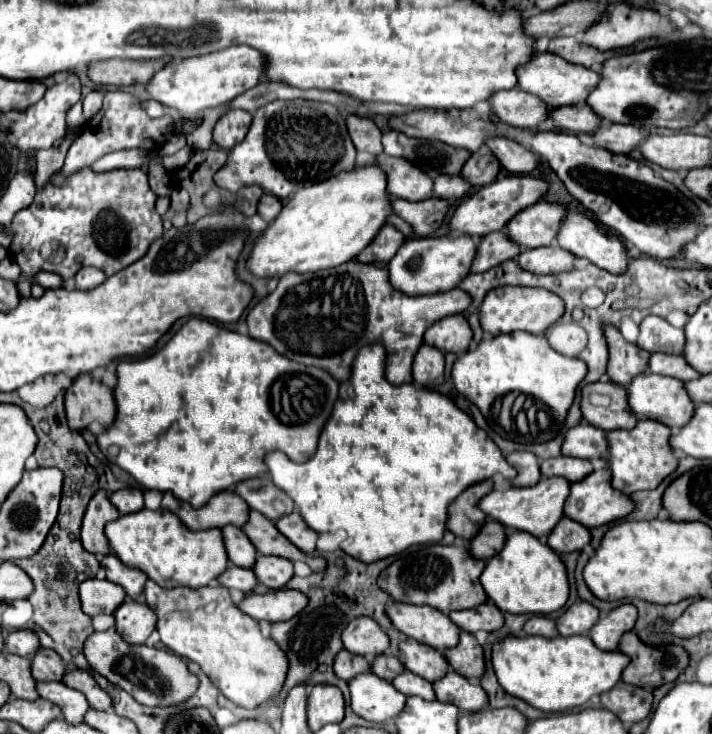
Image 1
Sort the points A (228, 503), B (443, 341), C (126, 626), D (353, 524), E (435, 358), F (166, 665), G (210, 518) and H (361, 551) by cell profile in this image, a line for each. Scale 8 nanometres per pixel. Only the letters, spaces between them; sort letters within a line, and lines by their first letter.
A G
B
C
D H
E
F

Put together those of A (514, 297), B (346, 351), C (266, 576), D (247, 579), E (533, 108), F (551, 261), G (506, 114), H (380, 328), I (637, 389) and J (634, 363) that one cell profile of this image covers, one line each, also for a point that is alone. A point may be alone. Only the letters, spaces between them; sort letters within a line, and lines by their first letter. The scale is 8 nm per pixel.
A
B H
C
D
E G
F
I
J

